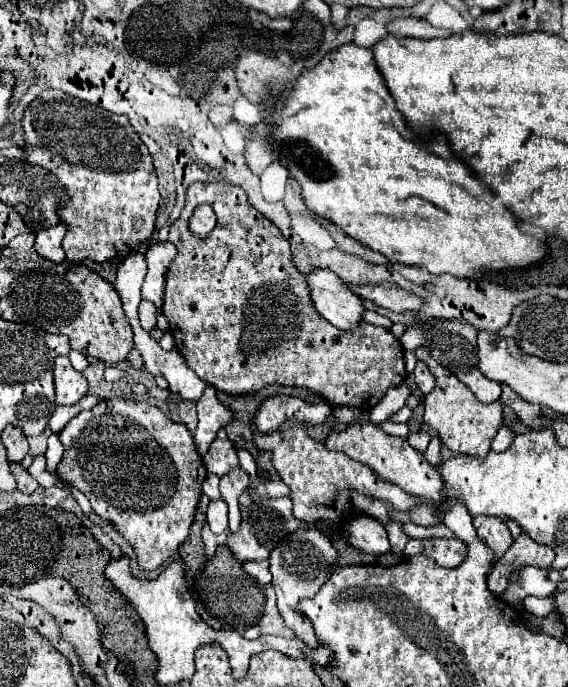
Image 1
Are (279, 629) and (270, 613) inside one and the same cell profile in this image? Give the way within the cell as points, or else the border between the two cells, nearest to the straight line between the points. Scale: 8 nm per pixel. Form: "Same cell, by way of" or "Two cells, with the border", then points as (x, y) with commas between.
Same cell, by way of (275, 621)

